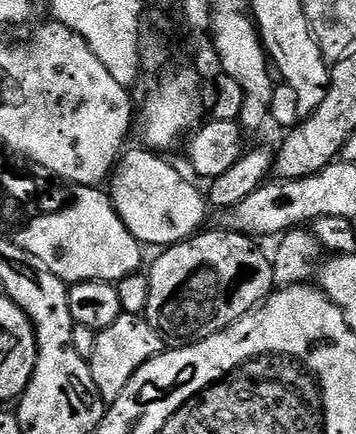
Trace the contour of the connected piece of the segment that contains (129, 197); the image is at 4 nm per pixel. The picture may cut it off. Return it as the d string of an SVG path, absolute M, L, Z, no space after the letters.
M140 148L122 152L107 185L119 219L123 219L127 231L145 247L168 247L189 240L204 226L201 224L205 221L206 194L200 193L175 166L168 165L161 158L164 156Z

